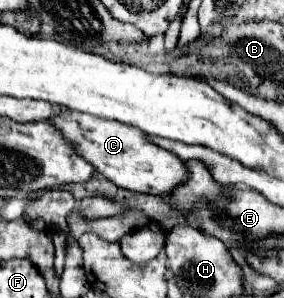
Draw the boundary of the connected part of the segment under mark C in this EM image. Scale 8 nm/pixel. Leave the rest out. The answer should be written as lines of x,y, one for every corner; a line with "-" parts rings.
69,113
65,115
65,119
55,119
53,121
55,127
59,127
59,131
65,135
65,139
69,139
75,147
77,153
87,159
89,163
93,163
93,167
97,167
97,171
107,177
109,181
113,181
117,187
135,191
135,193
149,193
149,195
171,195
181,183
187,183
189,179
189,171
185,167
185,163
175,157
173,153
153,145
147,141
147,135
143,131
137,131
137,127
125,127
125,123
117,123
117,121
109,121
109,119
101,119
101,117
93,117
93,115
83,115
83,113

